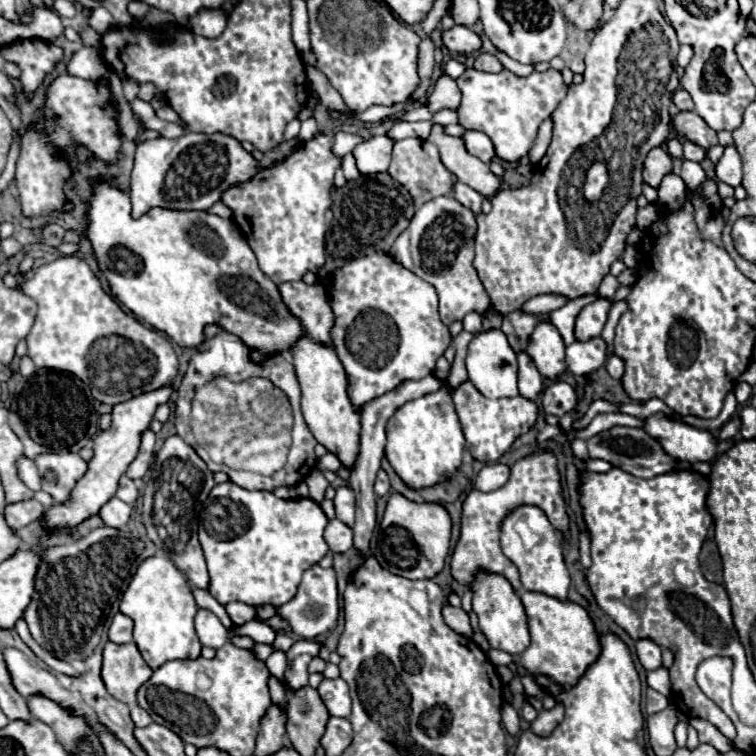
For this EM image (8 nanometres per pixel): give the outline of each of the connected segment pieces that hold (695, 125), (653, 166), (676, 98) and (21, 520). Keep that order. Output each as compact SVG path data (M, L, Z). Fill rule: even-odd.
M679 111L671 117L671 125L675 127L677 135L681 135L685 141L697 143L705 151L717 145L717 133L711 127L705 127L705 121L693 111Z
M655 147L649 151L643 163L643 181L651 187L659 187L661 179L671 171L671 157L663 147Z
M681 87L673 93L673 103L677 109L693 109L693 99L689 99L689 93Z
M35 499L13 503L13 505L7 505L7 509L5 509L5 521L9 523L9 527L13 531L19 531L21 527L39 519L43 515L43 511L45 511L43 505Z

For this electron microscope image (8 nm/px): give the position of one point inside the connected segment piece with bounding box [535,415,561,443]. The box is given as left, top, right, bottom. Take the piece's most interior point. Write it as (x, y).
(545, 431)

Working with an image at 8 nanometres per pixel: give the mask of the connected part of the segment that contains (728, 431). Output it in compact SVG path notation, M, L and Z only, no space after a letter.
M733 419L733 421L729 421L727 425L723 425L723 427L719 429L717 443L719 443L719 441L727 441L727 439L729 439L729 437L733 437L737 431L739 431L739 419Z

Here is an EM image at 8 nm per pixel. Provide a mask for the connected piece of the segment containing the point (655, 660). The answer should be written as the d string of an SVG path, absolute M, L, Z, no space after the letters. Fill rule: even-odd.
M637 639L635 649L637 649L637 657L639 657L641 665L647 671L661 667L661 647L657 643L653 643L653 639Z

